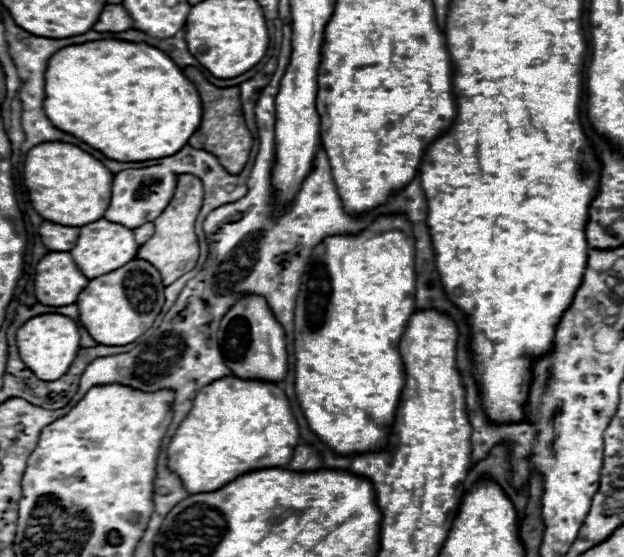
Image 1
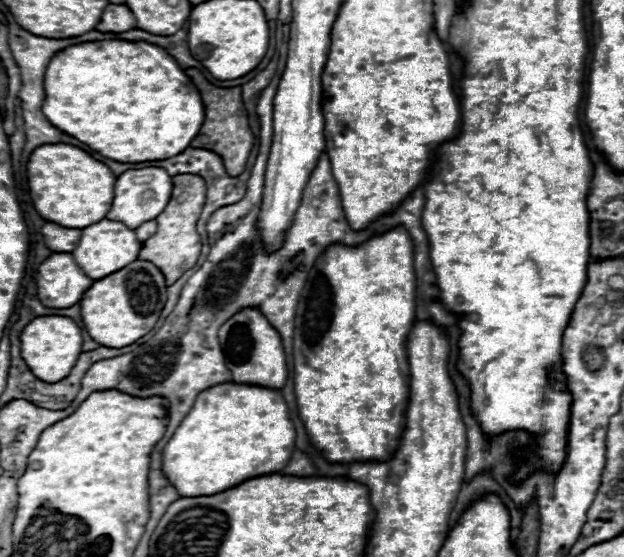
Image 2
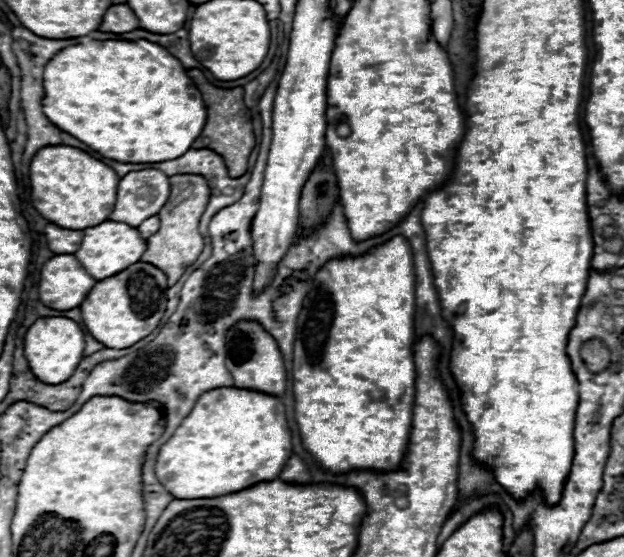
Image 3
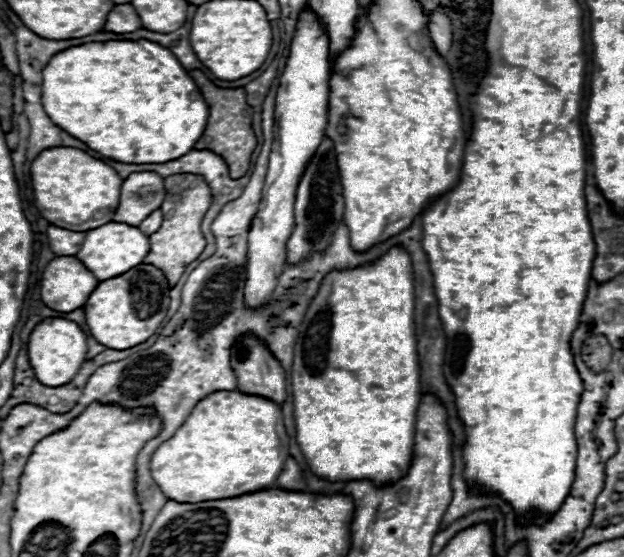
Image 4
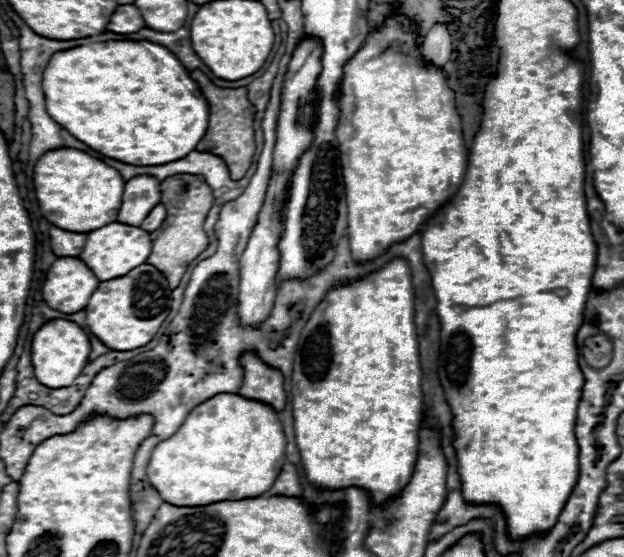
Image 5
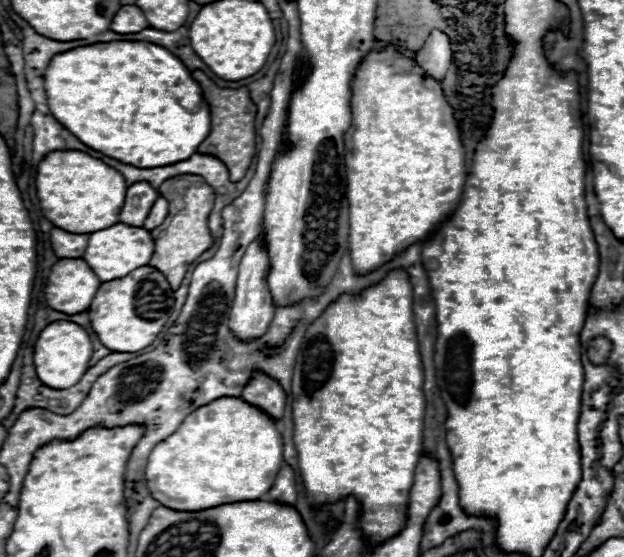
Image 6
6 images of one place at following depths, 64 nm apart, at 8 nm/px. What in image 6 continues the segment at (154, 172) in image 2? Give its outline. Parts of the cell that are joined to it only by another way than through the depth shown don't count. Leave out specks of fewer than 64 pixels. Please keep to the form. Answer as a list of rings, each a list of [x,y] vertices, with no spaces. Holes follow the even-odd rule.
[[[136,182],[128,186],[124,208],[120,210],[120,222],[130,226],[142,226],[156,198],[158,198],[158,192],[148,182]]]

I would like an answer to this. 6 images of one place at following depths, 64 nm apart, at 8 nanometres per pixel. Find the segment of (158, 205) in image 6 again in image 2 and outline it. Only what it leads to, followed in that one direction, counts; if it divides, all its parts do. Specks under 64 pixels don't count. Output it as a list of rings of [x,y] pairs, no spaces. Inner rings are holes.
[[[148,220],[146,224],[142,224],[142,226],[138,226],[134,232],[136,232],[136,236],[138,236],[138,240],[148,240],[154,232],[158,230],[158,224],[156,224],[156,220]]]

